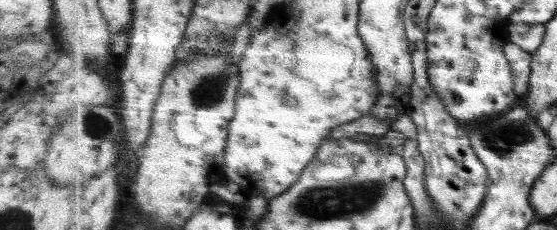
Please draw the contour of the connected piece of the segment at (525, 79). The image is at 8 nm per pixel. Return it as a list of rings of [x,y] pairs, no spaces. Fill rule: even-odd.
[[[509,39],[505,45],[505,54],[511,63],[513,69],[513,81],[515,81],[515,93],[518,96],[528,95],[531,89],[531,76],[533,75],[533,54],[524,54],[521,47],[517,47],[515,43]]]

